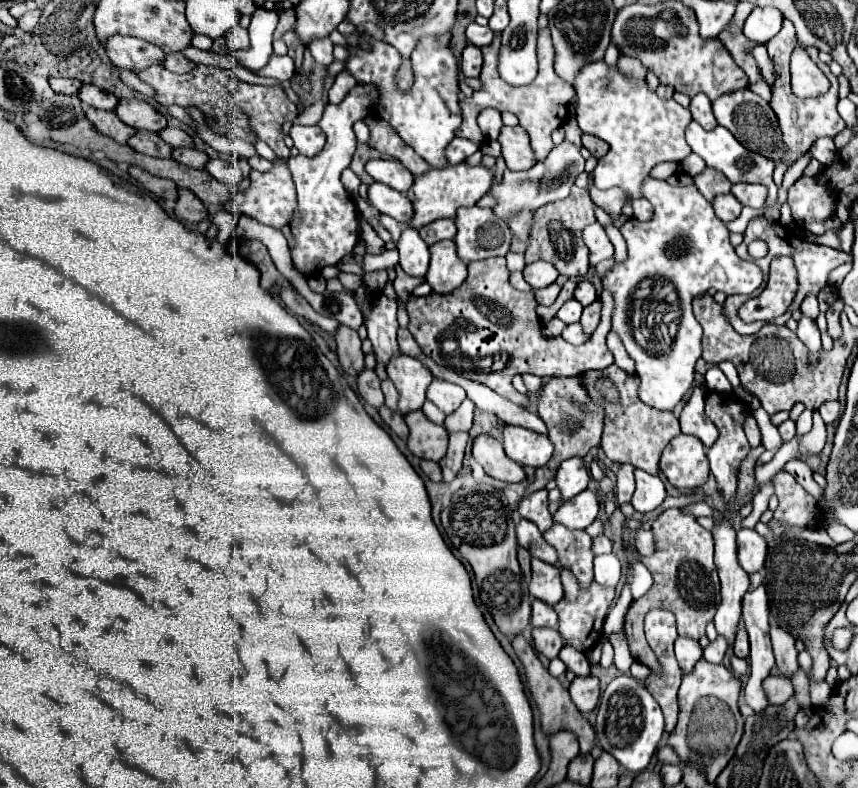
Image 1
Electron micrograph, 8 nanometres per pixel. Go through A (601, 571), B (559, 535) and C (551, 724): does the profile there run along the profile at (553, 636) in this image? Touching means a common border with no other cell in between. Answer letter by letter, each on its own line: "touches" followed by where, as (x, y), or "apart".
A: apart
B: apart
C: touches (532, 645)

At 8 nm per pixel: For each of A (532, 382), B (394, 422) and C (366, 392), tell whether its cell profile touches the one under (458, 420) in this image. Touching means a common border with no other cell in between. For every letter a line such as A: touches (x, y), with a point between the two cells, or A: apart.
A: apart
B: apart
C: apart

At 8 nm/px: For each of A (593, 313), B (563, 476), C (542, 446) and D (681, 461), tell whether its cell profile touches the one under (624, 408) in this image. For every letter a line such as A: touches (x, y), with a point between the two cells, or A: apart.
A: apart
B: apart
C: apart
D: touches (663, 450)

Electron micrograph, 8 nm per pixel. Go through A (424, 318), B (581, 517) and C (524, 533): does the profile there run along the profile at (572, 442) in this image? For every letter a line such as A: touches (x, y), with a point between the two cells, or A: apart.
A: touches (565, 376)
B: apart
C: apart

